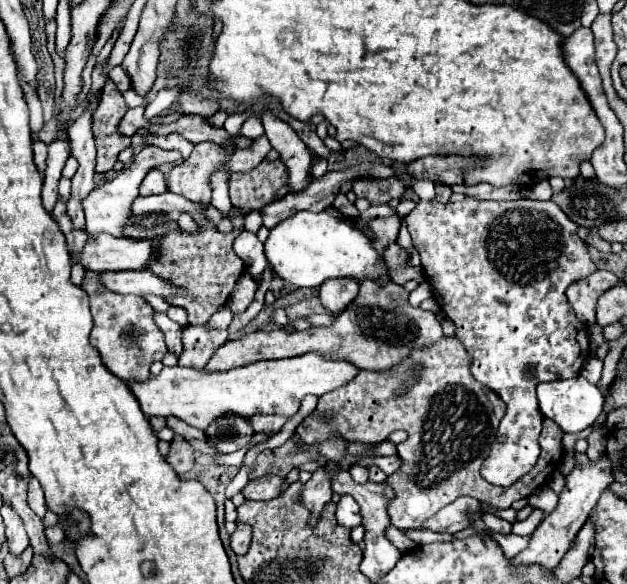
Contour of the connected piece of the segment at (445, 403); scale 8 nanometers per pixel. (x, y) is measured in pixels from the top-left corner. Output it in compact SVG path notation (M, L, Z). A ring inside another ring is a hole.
M442 336L442 340L430 348L414 348L414 352L410 352L402 364L396 364L386 372L362 370L350 384L324 394L318 408L296 428L295 433L303 445L311 446L332 436L364 442L366 434L376 434L376 428L408 432L408 438L398 444L402 466L386 480L396 490L396 500L392 500L388 506L392 524L400 530L408 530L420 528L426 518L434 516L440 508L448 506L458 496L472 496L480 502L492 504L494 508L510 508L512 502L528 498L548 482L548 476L556 468L554 464L560 464L564 456L564 432L552 420L546 420L546 426L540 432L542 452L536 466L516 480L514 486L490 486L480 476L482 460L488 456L488 448L494 442L504 414L504 400L474 380L470 372L470 356L462 348L462 342L454 336ZM416 364L424 366L422 378L408 390L406 396L396 396L396 390L416 368ZM325 411L332 412L332 422L316 416L318 412Z

